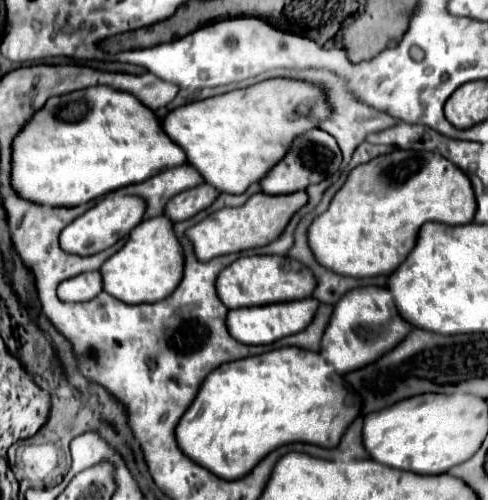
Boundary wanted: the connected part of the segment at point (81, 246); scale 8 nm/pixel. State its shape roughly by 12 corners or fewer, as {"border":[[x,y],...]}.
{"border":[[106,196],[68,224],[60,246],[90,256],[142,222],[136,196]]}

